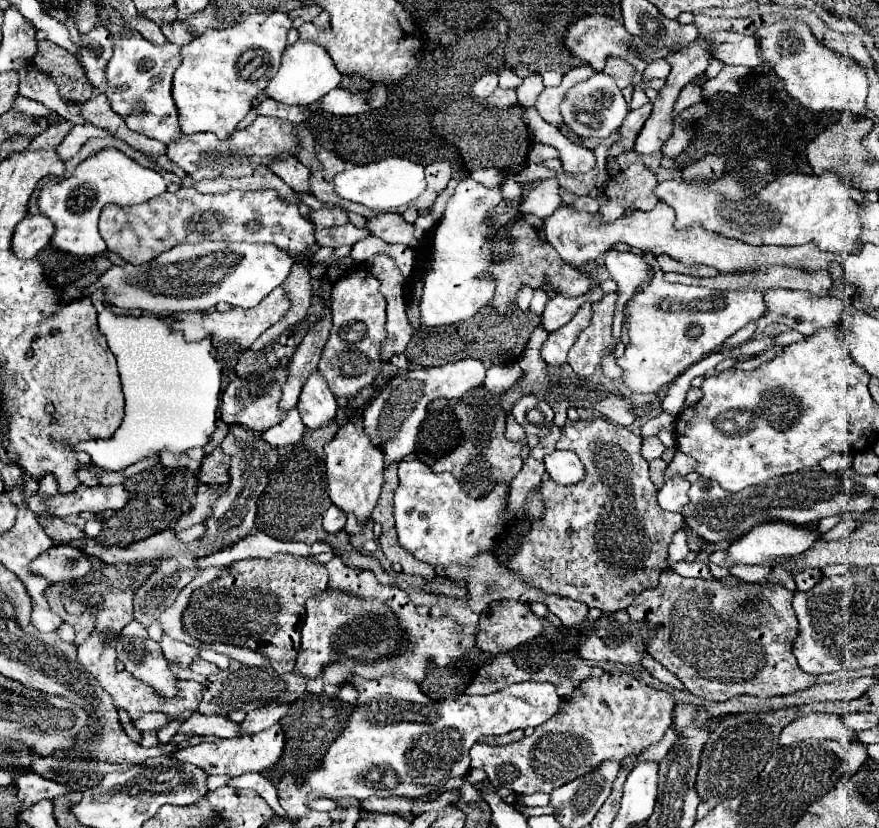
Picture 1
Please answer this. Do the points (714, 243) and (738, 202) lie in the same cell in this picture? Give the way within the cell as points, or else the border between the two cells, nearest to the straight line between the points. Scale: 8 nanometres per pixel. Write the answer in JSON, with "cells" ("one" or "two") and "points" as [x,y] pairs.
{"cells":"two","points":[[678,228],[688,229],[690,225],[699,223],[703,228],[711,232],[723,234],[727,238],[736,238],[753,246],[759,246]]}

